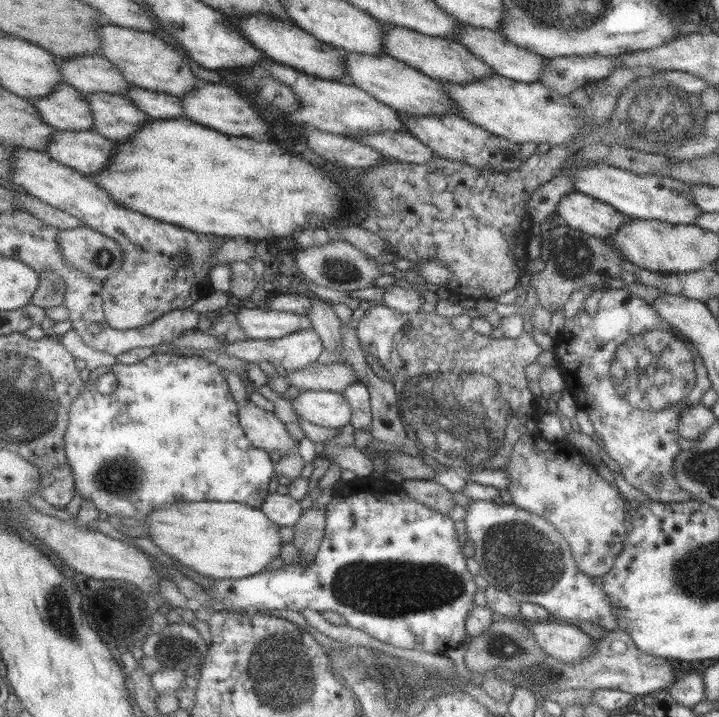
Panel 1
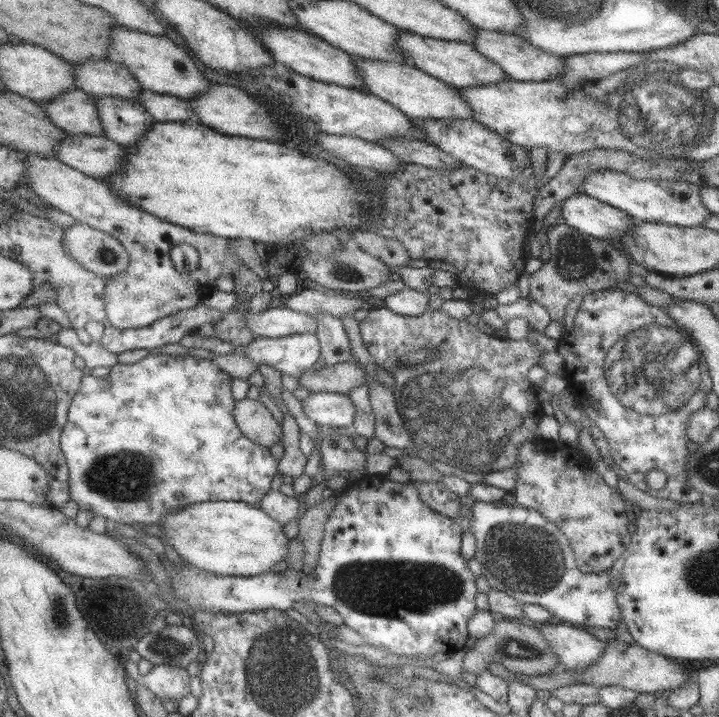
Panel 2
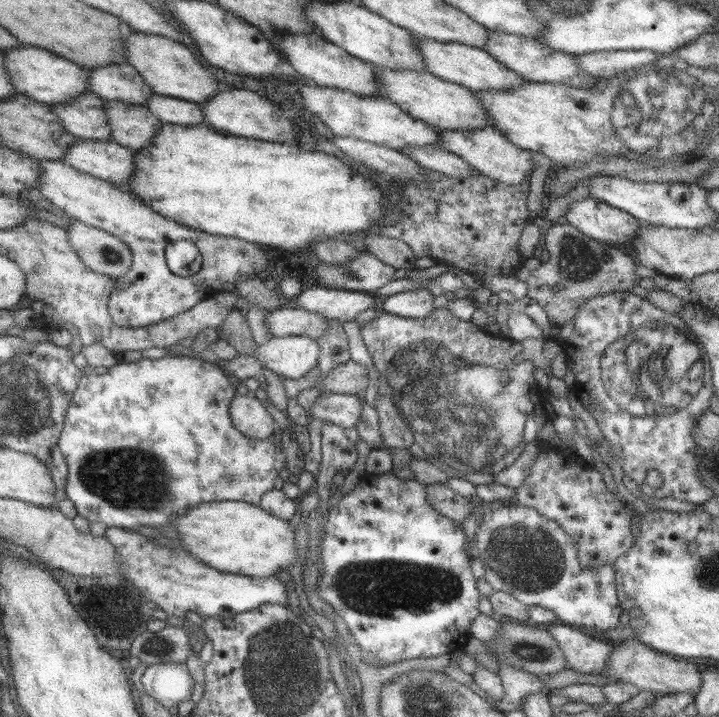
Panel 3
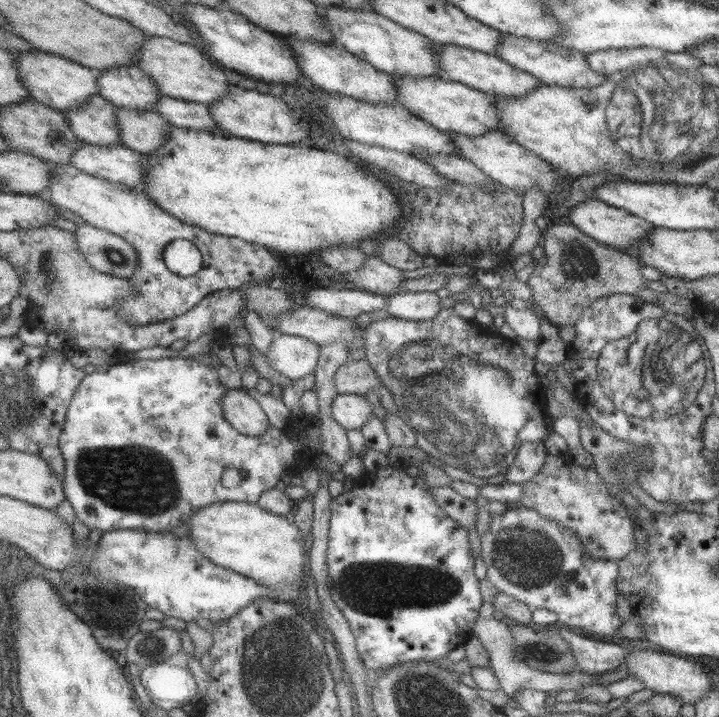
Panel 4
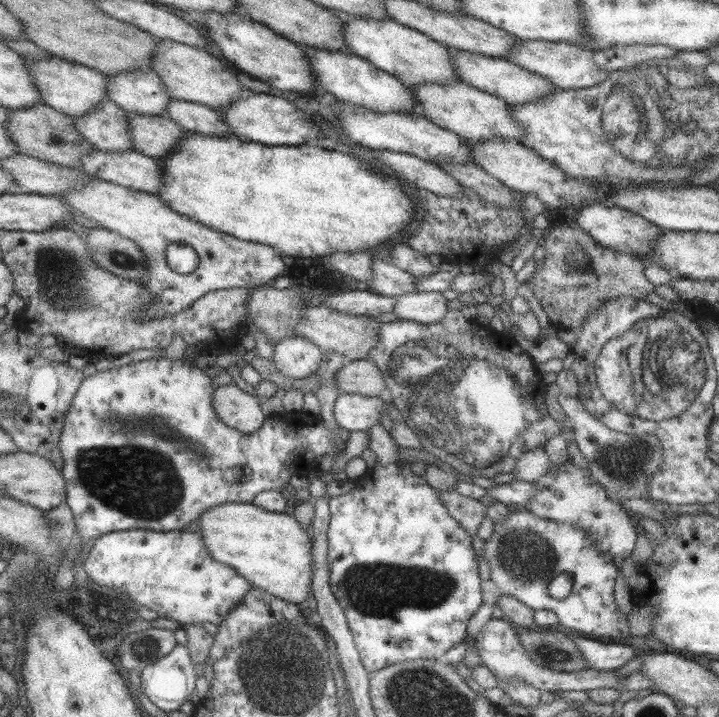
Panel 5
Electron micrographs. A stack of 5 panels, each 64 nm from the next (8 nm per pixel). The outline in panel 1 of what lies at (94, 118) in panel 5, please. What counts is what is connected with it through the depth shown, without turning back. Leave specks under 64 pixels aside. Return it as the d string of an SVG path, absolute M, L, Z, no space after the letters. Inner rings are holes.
M59 82L53 92L49 92L47 96L41 96L41 98L31 98L35 110L37 110L37 116L53 130L91 130L93 128L93 120L91 120L91 108L89 104L85 102L85 94L75 90L73 86L69 84L63 84Z

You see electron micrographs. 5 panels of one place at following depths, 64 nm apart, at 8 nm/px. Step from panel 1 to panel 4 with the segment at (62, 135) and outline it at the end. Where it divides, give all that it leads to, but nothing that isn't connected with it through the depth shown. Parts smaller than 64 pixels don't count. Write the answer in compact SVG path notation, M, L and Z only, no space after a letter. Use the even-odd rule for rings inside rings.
M85 142L71 154L71 166L127 188L141 188L145 176L145 156L123 144L95 146Z

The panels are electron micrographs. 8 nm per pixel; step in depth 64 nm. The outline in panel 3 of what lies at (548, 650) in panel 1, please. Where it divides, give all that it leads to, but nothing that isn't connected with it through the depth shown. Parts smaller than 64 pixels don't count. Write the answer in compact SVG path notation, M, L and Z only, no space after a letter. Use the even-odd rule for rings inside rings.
M561 622L551 624L547 630L553 640L557 642L559 650L567 660L567 668L581 672L581 674L597 674L607 662L613 646L609 642L597 640L593 634L581 628L571 628Z

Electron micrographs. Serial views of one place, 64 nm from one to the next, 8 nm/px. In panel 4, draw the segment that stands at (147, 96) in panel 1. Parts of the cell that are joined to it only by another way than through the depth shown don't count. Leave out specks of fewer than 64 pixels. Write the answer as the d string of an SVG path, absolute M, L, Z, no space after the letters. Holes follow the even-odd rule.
M161 96L157 100L153 112L177 128L219 132L215 120L211 120L211 116L209 116L209 106L205 106L205 104L183 102L183 100L175 100L169 96Z

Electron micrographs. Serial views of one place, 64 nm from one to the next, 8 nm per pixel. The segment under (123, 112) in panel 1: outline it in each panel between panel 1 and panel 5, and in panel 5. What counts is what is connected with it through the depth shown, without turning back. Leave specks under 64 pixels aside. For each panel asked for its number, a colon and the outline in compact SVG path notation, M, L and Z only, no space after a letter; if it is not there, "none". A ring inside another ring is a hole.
2: M93 96L93 100L103 128L103 138L109 138L123 148L141 142L141 136L151 124L155 124L145 106L137 104L135 100L115 96Z
3: M103 100L103 102L113 142L135 152L145 148L145 144L153 140L161 122L149 112L149 108L119 100Z
4: M123 106L115 108L115 124L119 128L121 144L139 154L149 154L157 150L171 130L171 124L159 114L149 110L131 110Z
5: M127 112L127 128L131 138L131 150L141 152L149 158L165 156L181 138L181 134L189 134L173 120L165 118L163 114L147 116L137 112Z

